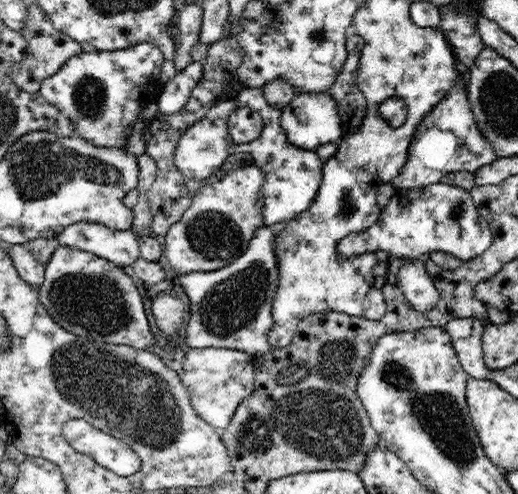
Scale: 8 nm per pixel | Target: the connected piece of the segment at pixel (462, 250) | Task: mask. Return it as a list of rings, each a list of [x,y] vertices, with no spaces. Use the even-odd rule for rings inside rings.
[[[440,181],[422,188],[396,188],[394,196],[379,213],[379,221],[361,233],[351,234],[339,241],[339,253],[350,256],[362,253],[384,251],[396,258],[422,259],[430,251],[442,251],[462,259],[464,262],[481,255],[492,243],[492,231],[488,221],[476,210],[469,190],[457,185],[445,185]]]

